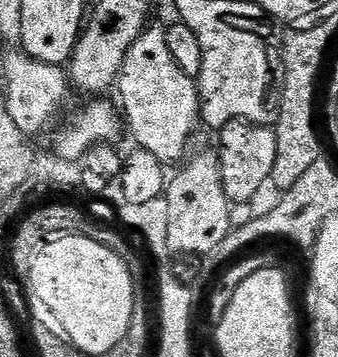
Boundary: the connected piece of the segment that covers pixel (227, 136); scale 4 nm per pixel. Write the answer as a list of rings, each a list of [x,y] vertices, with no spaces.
[[[233,120],[217,129],[218,165],[224,194],[231,205],[246,204],[265,184],[271,183],[270,175],[276,166],[277,131],[265,124],[250,124],[247,120]]]

